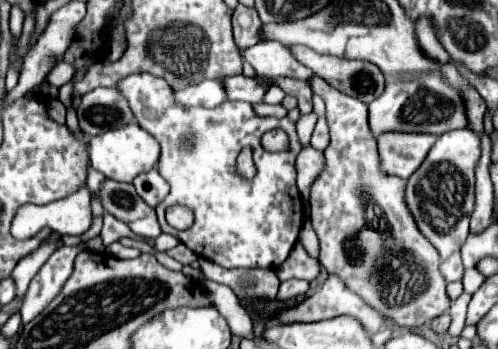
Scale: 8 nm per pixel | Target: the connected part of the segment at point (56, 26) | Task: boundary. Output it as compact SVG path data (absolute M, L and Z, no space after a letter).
M69 1L65 7L57 9L51 17L49 17L49 23L45 27L45 31L39 35L37 43L29 49L29 53L25 55L25 61L23 61L23 69L21 69L21 77L19 77L19 83L17 87L7 95L7 103L11 103L13 99L19 99L21 95L27 95L31 89L39 87L45 77L49 75L49 71L63 59L63 55L67 53L73 37L75 37L75 27L79 25L79 21L85 17L85 3L81 1Z

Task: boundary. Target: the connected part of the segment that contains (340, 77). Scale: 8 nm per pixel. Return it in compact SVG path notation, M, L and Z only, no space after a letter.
M293 45L293 47L287 47L293 57L297 57L297 61L301 61L305 67L309 67L315 75L323 77L329 85L333 85L337 91L345 93L345 95L351 95L351 97L357 97L359 101L363 103L371 103L373 99L377 99L383 91L383 85L385 85L385 79L383 79L383 73L379 71L377 65L373 63L367 63L367 61L361 61L361 59L345 59L345 57L335 57L335 55L321 55L305 45Z

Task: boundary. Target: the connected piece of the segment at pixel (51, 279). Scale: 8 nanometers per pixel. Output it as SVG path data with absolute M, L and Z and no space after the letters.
M81 245L59 247L39 269L39 273L31 279L21 307L23 323L29 323L31 319L35 319L41 313L41 309L45 309L45 305L61 291L63 283L69 279L73 271L73 261L79 255L79 251L81 251Z

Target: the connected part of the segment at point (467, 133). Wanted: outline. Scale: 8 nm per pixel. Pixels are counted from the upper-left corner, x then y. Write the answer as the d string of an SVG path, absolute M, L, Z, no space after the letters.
M455 129L437 137L423 165L407 181L407 205L417 227L447 259L469 235L469 219L475 209L475 165L481 155L481 137L473 129Z

